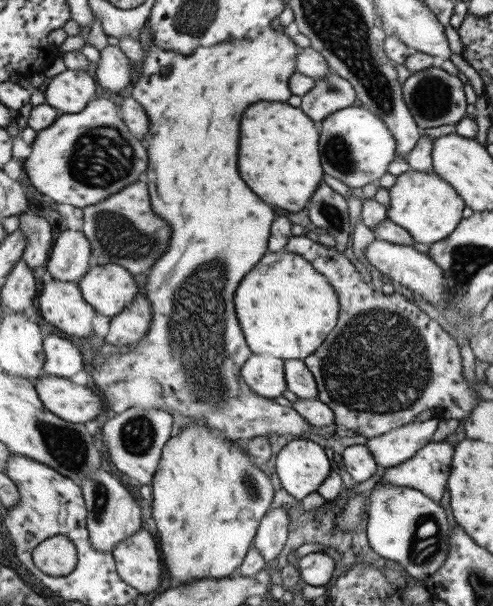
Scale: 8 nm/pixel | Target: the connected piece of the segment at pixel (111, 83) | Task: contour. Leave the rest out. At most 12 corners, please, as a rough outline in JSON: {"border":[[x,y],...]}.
{"border":[[117,47],[99,52],[96,84],[118,93],[129,83],[130,60]]}

